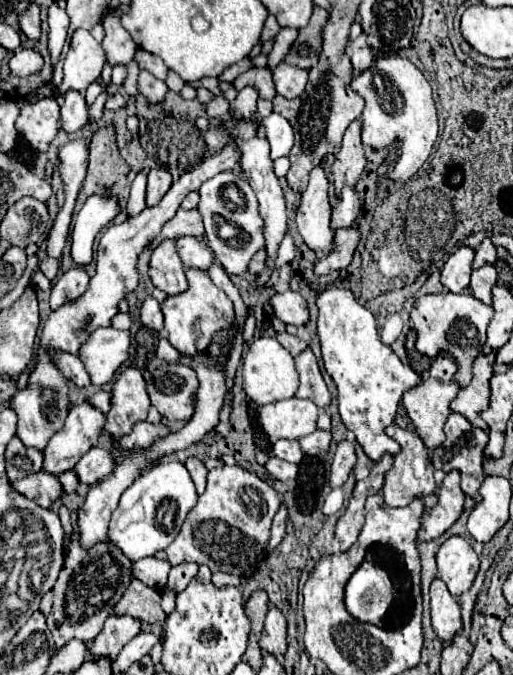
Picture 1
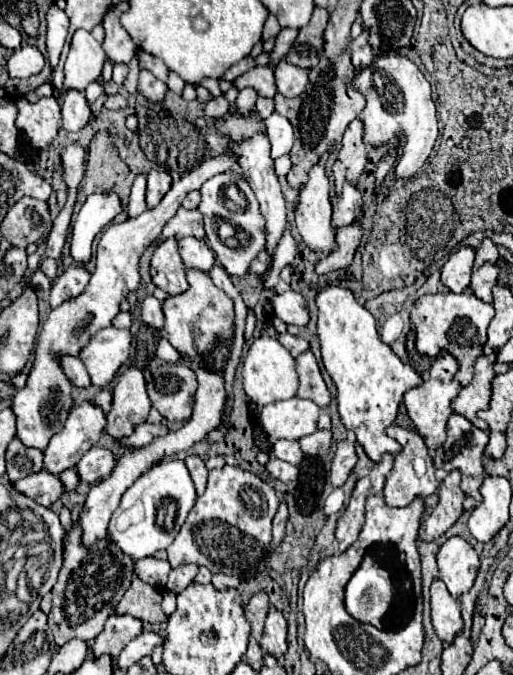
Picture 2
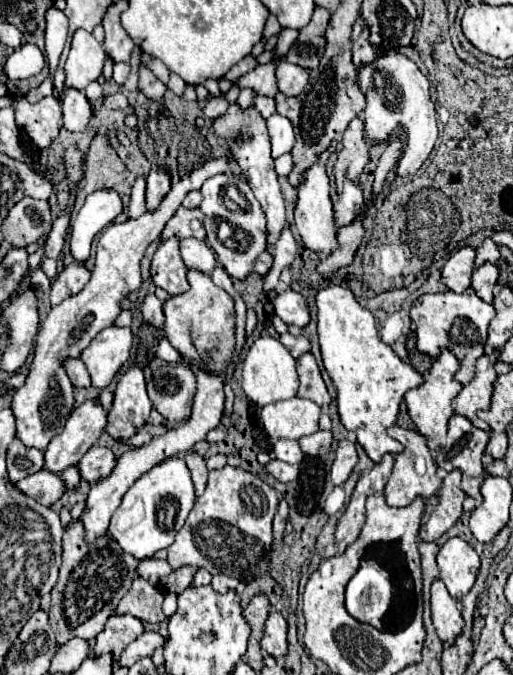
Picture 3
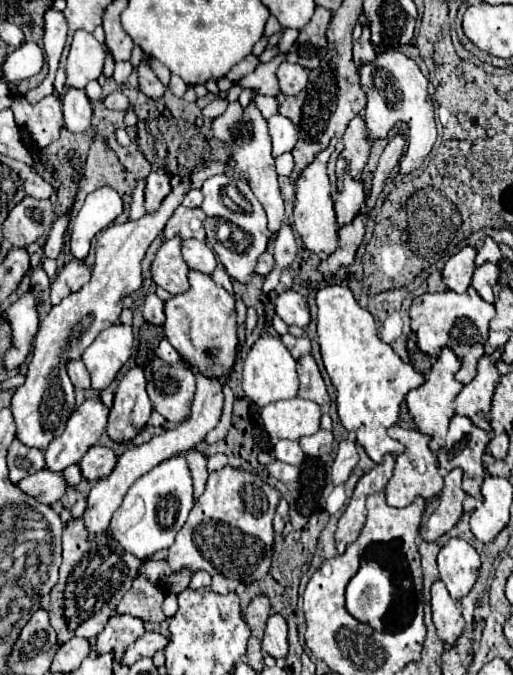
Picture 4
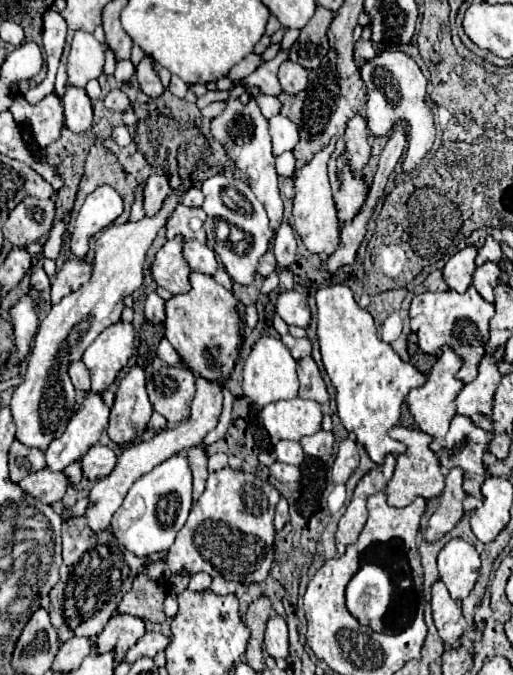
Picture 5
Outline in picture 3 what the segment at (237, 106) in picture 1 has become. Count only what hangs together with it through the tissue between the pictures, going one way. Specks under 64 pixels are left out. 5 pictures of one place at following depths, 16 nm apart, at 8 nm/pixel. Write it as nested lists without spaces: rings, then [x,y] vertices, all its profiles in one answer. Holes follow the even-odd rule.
[[[244,88],[244,90],[240,92],[240,96],[238,96],[236,104],[238,104],[240,108],[248,110],[248,108],[252,108],[252,106],[254,106],[254,98],[256,98],[256,92],[254,92],[252,88]]]

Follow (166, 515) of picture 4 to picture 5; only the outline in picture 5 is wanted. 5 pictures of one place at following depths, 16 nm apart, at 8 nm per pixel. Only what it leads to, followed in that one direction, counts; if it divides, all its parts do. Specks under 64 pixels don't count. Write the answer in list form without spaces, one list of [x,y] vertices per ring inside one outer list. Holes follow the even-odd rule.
[[[176,454],[148,474],[138,478],[128,490],[122,506],[114,512],[110,530],[120,544],[138,558],[150,556],[158,550],[168,550],[174,544],[176,532],[184,526],[190,512],[192,472],[186,454]]]

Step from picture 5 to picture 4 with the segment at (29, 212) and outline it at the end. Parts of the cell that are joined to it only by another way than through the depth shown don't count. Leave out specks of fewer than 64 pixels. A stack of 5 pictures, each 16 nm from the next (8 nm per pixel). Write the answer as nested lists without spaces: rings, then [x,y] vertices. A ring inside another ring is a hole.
[[[22,198],[10,212],[2,226],[2,234],[12,246],[26,248],[28,244],[46,236],[52,228],[50,200]]]

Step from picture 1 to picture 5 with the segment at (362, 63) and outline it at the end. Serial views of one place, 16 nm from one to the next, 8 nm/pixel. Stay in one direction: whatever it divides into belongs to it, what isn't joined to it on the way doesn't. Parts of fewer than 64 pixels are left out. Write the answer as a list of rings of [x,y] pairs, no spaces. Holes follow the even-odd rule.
[[[364,26],[364,32],[362,32],[362,36],[360,36],[360,40],[356,42],[356,48],[354,48],[354,60],[358,64],[362,64],[362,62],[372,60],[374,56],[376,56],[376,50],[370,42],[370,28]]]

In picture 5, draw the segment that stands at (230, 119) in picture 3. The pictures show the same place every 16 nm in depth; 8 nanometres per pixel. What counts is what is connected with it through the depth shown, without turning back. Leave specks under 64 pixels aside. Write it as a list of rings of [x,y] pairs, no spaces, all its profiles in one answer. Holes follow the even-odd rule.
[[[252,98],[248,104],[242,104],[240,100],[228,100],[226,110],[216,116],[210,124],[212,136],[222,142],[228,150],[230,160],[234,166],[246,176],[252,192],[256,198],[264,204],[270,220],[270,228],[276,232],[282,224],[284,216],[284,204],[278,192],[278,174],[274,168],[274,156],[272,156],[272,144],[270,144],[270,134],[268,134],[268,120],[262,116],[256,100]]]

